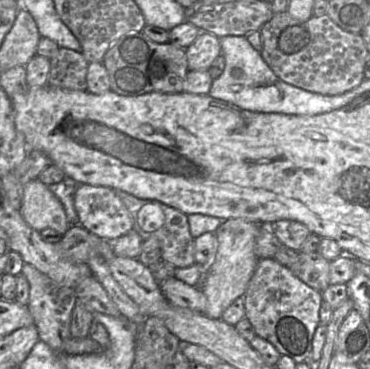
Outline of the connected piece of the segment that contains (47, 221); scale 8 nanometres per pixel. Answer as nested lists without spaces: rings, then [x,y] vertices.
[[[37,178],[26,183],[23,192],[19,211],[27,224],[37,231],[51,228],[63,236],[70,224],[62,203],[49,187]]]

